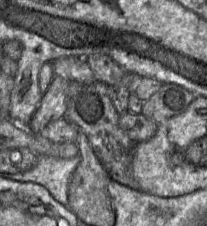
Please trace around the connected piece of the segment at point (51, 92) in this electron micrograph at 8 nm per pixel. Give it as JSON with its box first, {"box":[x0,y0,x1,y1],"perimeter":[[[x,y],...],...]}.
{"box":[30,75,70,135],"perimeter":[[[55,75],[50,87],[43,95],[40,106],[30,121],[31,132],[39,135],[51,121],[65,118],[70,80]]]}

